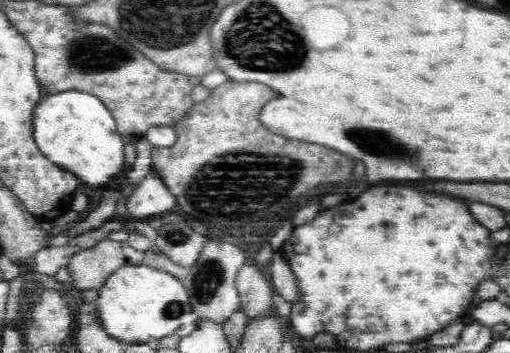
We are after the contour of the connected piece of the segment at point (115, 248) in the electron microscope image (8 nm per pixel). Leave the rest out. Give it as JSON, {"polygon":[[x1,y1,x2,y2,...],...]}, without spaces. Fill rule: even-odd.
{"polygon":[[101,240,93,248,77,252,66,267,72,276,75,290,101,288,106,278,124,265,141,265,145,254,131,248,128,242]]}

